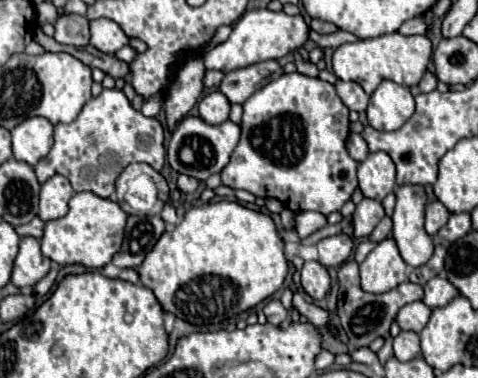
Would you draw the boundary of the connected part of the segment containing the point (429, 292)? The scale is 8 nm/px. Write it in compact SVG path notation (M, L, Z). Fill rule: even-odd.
M436 276L424 284L422 302L430 308L440 308L440 306L446 306L454 296L458 296L458 290L448 280Z

